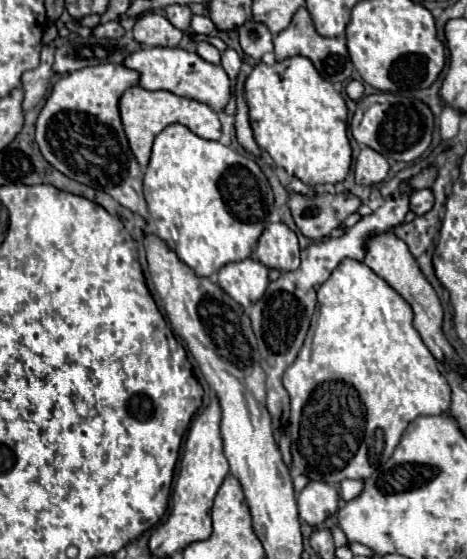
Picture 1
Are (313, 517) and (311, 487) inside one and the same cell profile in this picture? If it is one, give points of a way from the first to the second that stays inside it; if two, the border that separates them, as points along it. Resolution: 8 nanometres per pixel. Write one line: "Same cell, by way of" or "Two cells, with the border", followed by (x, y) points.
Same cell, by way of (312, 517)

